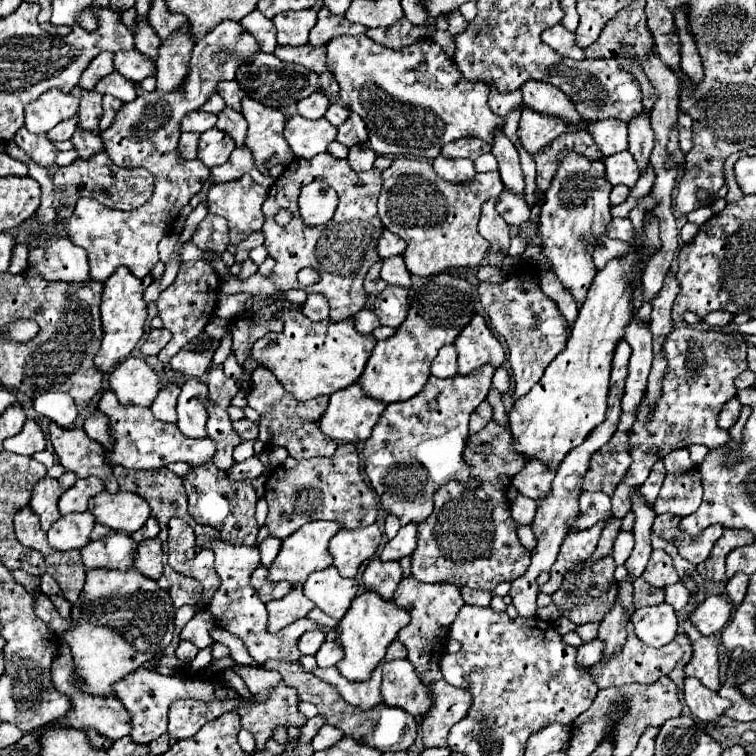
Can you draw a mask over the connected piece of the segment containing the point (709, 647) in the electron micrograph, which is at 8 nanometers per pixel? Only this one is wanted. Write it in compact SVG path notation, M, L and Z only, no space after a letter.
M690 621L684 623L684 633L690 637L694 655L690 663L684 667L686 677L696 677L702 681L712 691L720 689L720 679L718 679L718 643L716 637L704 637L696 631L696 627L690 625Z

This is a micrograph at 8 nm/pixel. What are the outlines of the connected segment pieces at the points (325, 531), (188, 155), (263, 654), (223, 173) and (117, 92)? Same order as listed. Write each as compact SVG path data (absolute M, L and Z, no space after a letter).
M312 521L302 525L296 533L292 533L290 537L286 537L282 541L280 553L274 559L272 567L268 569L268 581L276 583L276 581L288 581L292 585L296 583L304 583L304 579L314 573L314 571L322 571L326 567L332 565L332 555L328 553L328 541L332 539L332 535L338 531L338 523L334 521Z
M182 133L180 143L178 143L178 155L182 159L194 159L196 157L196 147L198 147L198 133Z
M214 541L212 551L216 555L214 567L216 567L216 573L222 579L222 585L214 593L214 599L210 603L210 613L214 615L214 621L216 621L218 627L238 635L246 643L248 653L252 655L252 659L258 665L262 665L268 659L294 661L294 653L298 653L296 643L298 643L300 635L304 635L306 631L312 631L312 629L320 629L324 633L330 631L328 627L324 627L324 625L306 617L306 619L298 619L298 623L290 623L290 627L286 627L286 631L280 631L280 633L274 633L274 635L268 633L266 631L268 613L262 607L262 601L258 599L256 591L250 587L250 575L260 565L258 547L244 547L244 545L230 545L230 543L224 543L224 541Z
M246 147L244 149L236 149L224 165L212 167L210 169L210 183L212 185L216 185L216 183L230 183L230 181L240 179L246 173L256 183L268 187L268 179L254 167L254 159L252 159L252 155L250 155L250 151Z
M116 71L110 73L110 75L106 75L102 81L98 81L96 87L94 87L94 91L102 93L102 95L112 95L112 97L124 101L124 103L136 99L134 83L128 81L126 77L122 77L120 73L116 73Z

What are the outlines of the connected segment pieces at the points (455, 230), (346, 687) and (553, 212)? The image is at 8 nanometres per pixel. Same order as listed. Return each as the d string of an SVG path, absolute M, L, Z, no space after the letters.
M398 157L392 161L392 165L386 171L382 171L382 181L384 181L384 187L378 197L378 215L388 231L396 233L398 237L402 237L408 243L408 247L404 251L404 261L406 261L406 269L412 275L430 277L430 275L438 275L450 267L476 267L482 263L490 243L478 233L480 207L486 199L492 199L502 193L504 183L502 183L498 171L478 173L468 185L454 185L450 181L440 179L436 175L436 171L432 169L432 165L424 159L418 161L418 159Z
M318 667L314 671L314 675L318 675L322 681L334 685L346 703L362 707L364 711L370 709L370 707L374 707L374 705L378 705L378 703L382 703L382 697L380 697L382 669L380 667L376 667L372 671L372 677L368 681L358 681L358 683L344 679L336 667Z
M566 153L562 155L562 167L558 167L556 177L546 193L546 201L540 207L538 219L538 239L542 241L542 253L546 257L548 269L574 297L576 305L582 307L586 291L596 275L592 253L602 235L608 235L610 215L610 195L612 185L604 177L602 161L588 161L586 157Z

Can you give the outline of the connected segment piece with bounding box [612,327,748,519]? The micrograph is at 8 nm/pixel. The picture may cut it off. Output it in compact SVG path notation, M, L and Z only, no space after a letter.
M680 327L666 337L662 353L668 361L668 367L662 379L662 395L658 397L656 405L648 405L644 397L638 407L636 421L628 431L630 457L634 467L628 469L626 477L614 489L614 517L622 519L630 511L630 491L646 481L652 469L650 465L656 459L662 459L670 451L688 447L692 443L706 445L708 449L728 443L728 431L718 427L718 413L722 405L736 395L734 377L746 369L746 349L748 345L740 335L704 331L696 327Z

